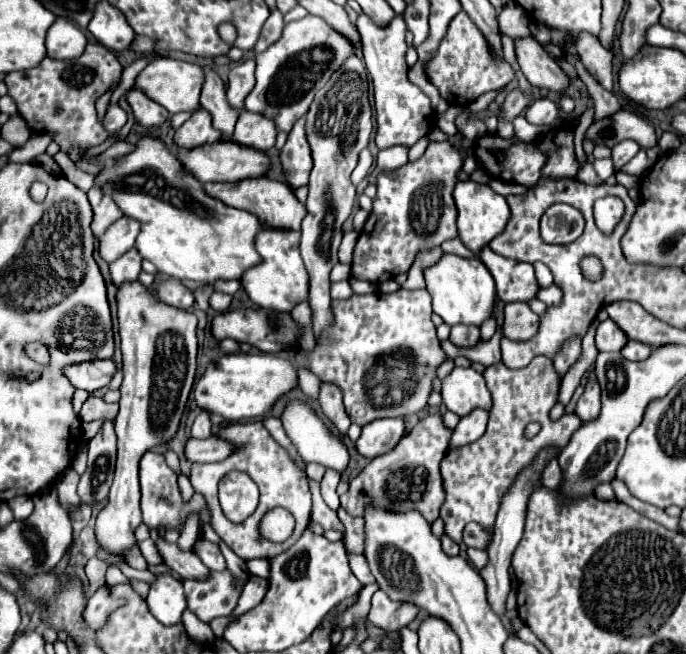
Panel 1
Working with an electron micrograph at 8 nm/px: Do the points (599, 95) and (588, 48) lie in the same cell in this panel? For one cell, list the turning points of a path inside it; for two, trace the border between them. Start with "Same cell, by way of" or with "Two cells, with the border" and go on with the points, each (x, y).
Two cells, with the border (579, 59), (582, 60), (583, 65), (591, 72), (591, 75), (594, 76), (594, 78), (600, 84), (602, 84), (602, 86), (607, 91), (612, 91)

